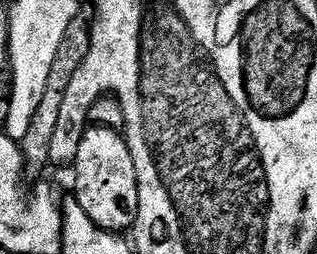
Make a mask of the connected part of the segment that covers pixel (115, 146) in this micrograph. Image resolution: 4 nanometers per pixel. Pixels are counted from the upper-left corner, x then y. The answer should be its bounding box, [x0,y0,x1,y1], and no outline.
[73,126,138,235]

